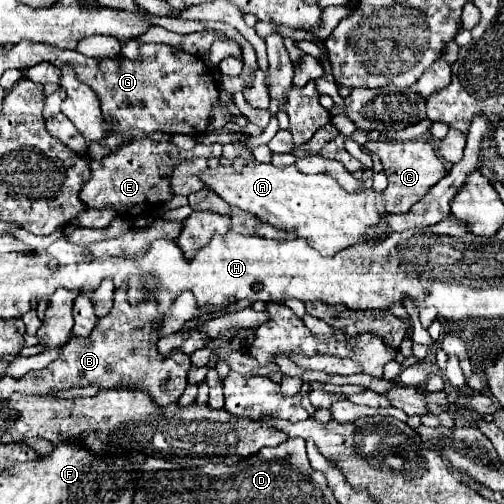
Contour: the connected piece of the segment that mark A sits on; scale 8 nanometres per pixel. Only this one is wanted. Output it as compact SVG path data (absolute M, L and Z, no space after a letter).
M272 163L254 167L246 165L240 171L218 165L216 169L202 171L200 179L228 205L244 209L256 215L260 221L266 221L278 229L296 231L298 237L310 241L310 245L322 255L336 255L360 243L374 245L386 237L384 233L376 237L368 237L366 233L368 229L376 229L380 221L388 217L384 193L372 187L360 193L346 193L330 173L306 175L296 165L280 169Z

